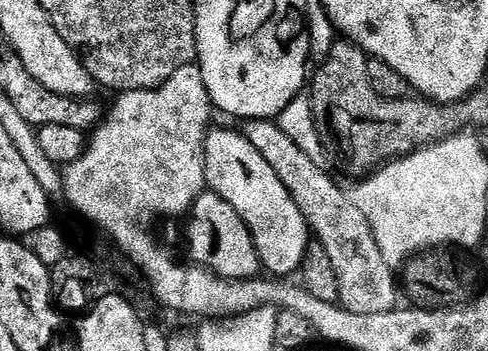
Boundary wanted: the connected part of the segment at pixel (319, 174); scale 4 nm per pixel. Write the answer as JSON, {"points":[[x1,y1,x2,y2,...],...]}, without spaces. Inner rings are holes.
{"points":[[251,120,246,123,245,133,249,144,269,160,273,172,285,184,289,196,301,208,301,216,305,216,308,231,314,241,329,252,329,260,337,271,339,281,338,305,349,312,358,314,376,314,396,309,395,302,401,298,401,290,397,285,396,271,385,264,385,256,381,256,381,248,377,248,377,240,373,236,373,228,369,220,365,220,361,208,353,204,350,193,342,190,322,169,320,163,309,160,285,132,281,132,278,121]]}

